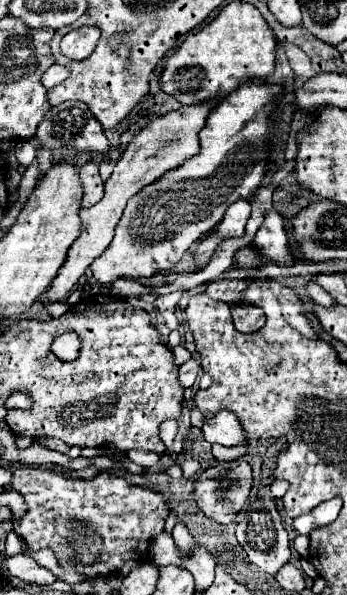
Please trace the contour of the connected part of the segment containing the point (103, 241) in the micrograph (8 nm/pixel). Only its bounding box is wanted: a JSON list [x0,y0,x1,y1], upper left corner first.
[45,100,217,302]

